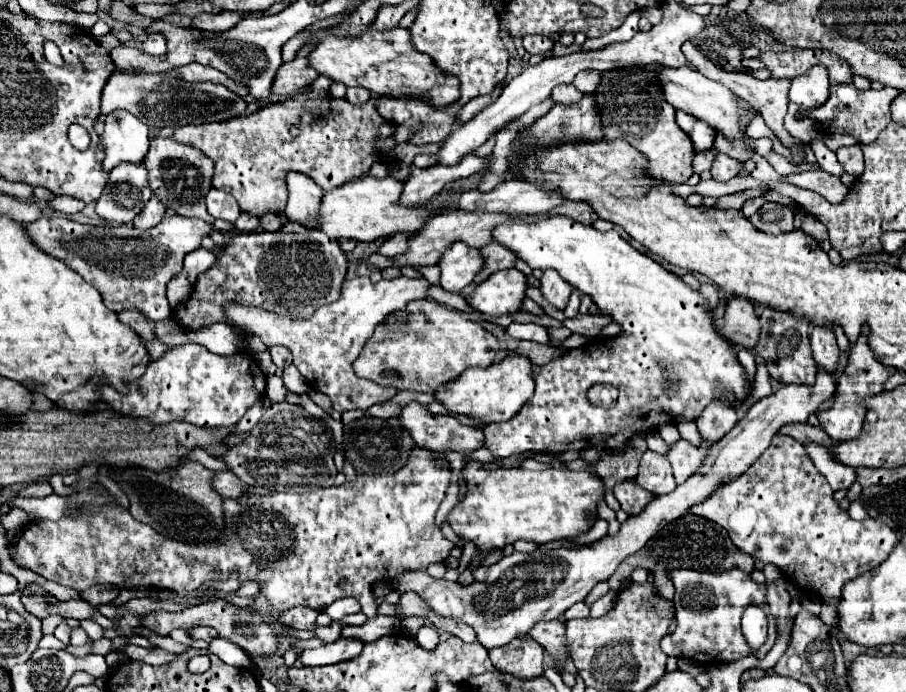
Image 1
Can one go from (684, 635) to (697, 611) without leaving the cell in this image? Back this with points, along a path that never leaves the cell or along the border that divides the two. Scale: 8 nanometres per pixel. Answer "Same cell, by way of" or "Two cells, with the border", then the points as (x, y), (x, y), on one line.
Same cell, by way of (681, 633)

